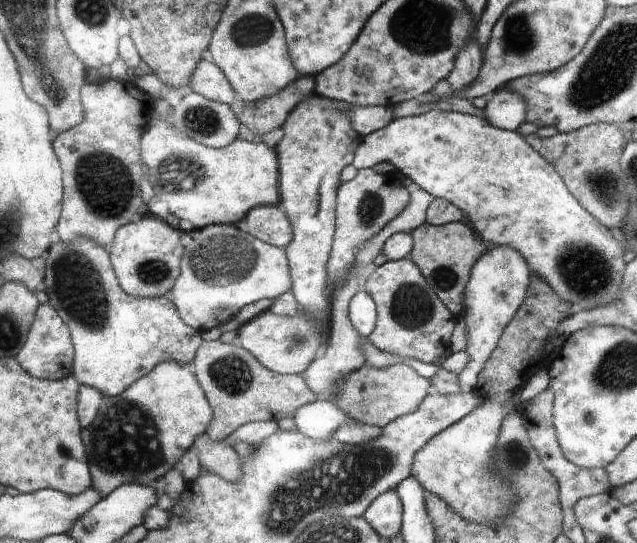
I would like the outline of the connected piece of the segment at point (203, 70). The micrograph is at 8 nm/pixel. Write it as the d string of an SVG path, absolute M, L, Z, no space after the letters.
M205 59L198 61L196 72L189 78L187 85L194 93L227 105L231 104L236 94L221 67Z

